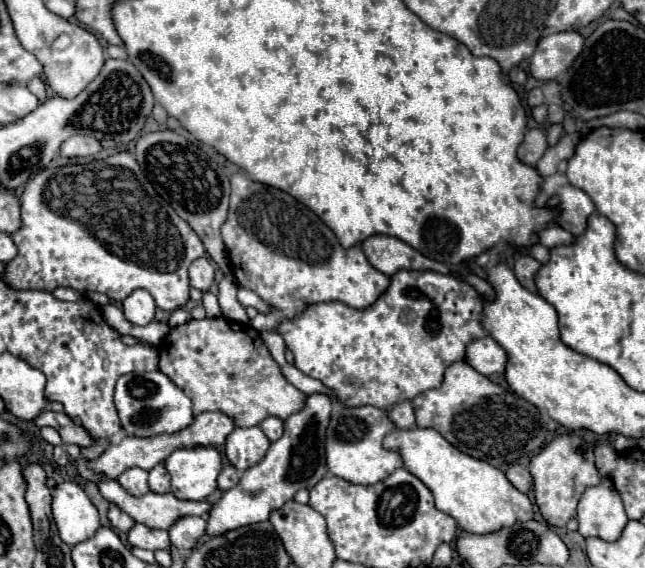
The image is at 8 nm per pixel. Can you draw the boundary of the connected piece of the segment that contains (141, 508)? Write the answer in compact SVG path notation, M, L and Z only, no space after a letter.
M77 459L77 461L71 461L79 473L79 477L83 477L85 481L91 481L99 487L99 493L103 495L103 499L107 499L109 503L117 505L121 511L125 511L127 515L131 515L137 523L143 523L147 527L155 527L155 529L169 529L177 519L185 517L185 515L201 515L203 511L209 511L211 507L205 503L205 501L181 501L177 499L173 493L145 493L143 497L135 497L131 493L127 493L115 479L107 479L103 477L101 473L95 473L93 469L87 467L87 461L85 459Z

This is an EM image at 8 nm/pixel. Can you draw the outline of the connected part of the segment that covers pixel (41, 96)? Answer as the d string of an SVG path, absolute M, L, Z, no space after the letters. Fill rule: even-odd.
M31 79L29 83L27 83L27 89L41 101L41 103L45 103L47 101L47 93L45 93L45 83L41 81L41 79Z

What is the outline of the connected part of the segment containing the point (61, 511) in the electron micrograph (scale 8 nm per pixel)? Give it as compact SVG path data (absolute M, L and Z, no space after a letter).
M61 483L53 489L53 521L67 545L87 541L99 529L99 513L77 483Z

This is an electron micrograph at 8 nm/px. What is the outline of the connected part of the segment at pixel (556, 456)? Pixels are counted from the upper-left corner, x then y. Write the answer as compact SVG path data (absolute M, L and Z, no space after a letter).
M563 433L555 437L537 455L533 455L529 461L529 473L533 477L535 503L543 519L555 527L567 525L567 521L577 515L577 503L583 491L591 485L599 485L601 481L593 459L593 447L575 433Z

